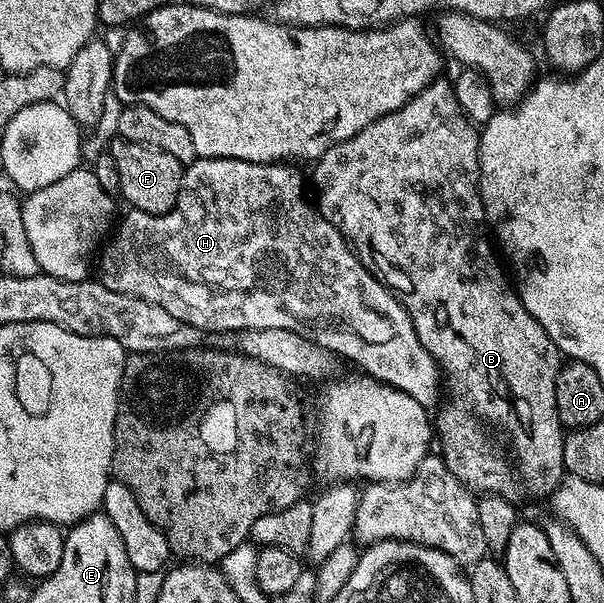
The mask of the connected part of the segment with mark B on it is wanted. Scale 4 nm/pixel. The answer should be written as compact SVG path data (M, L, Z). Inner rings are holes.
M441 76L434 79L429 86L422 88L422 92L418 92L409 102L402 104L402 108L389 114L383 114L378 120L366 124L362 132L334 144L334 148L330 148L319 158L315 163L316 194L320 197L318 209L323 218L330 220L344 233L344 239L356 251L364 267L371 274L376 275L403 304L414 324L414 332L418 332L418 340L422 340L426 352L430 352L430 356L440 368L443 381L446 383L447 398L448 394L449 398L448 407L445 410L435 411L437 414L434 414L434 430L438 435L438 442L444 445L442 457L448 465L449 472L473 492L500 494L504 498L520 500L525 490L532 498L545 497L544 499L547 499L555 494L566 477L562 456L566 428L560 423L556 403L556 373L562 365L562 355L560 349L554 344L554 340L546 336L542 324L538 324L538 320L534 320L534 316L526 312L519 293L514 289L513 283L512 286L508 283L508 278L504 275L499 260L496 259L497 251L494 249L494 242L490 237L489 227L486 225L484 205L478 185L480 181L480 130L462 112L458 104L456 87L449 79L447 82L446 78ZM472 413L481 414L482 417L497 422L504 429L504 434L508 437L509 444L512 445L512 454L516 457L516 470L502 455L484 454L484 434L480 431L479 424L474 419L468 418L468 414Z

